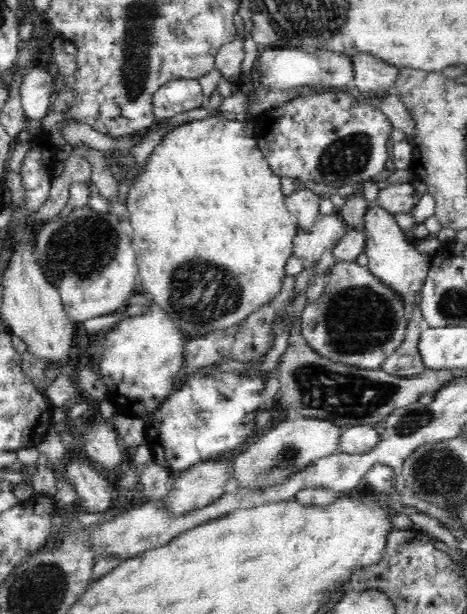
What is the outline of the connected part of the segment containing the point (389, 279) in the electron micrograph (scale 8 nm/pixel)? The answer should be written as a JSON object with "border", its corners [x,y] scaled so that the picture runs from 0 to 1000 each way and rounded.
{"border":[[[790,331],[777,373],[786,379],[786,399],[782,399],[782,415],[790,419],[786,435],[799,445],[799,451],[859,487],[859,493],[867,497],[867,507],[897,500],[906,490],[906,467],[914,461],[914,451],[927,432],[927,415],[897,412],[889,406],[884,386],[850,366],[846,353],[833,344],[816,340],[803,331]]]}

